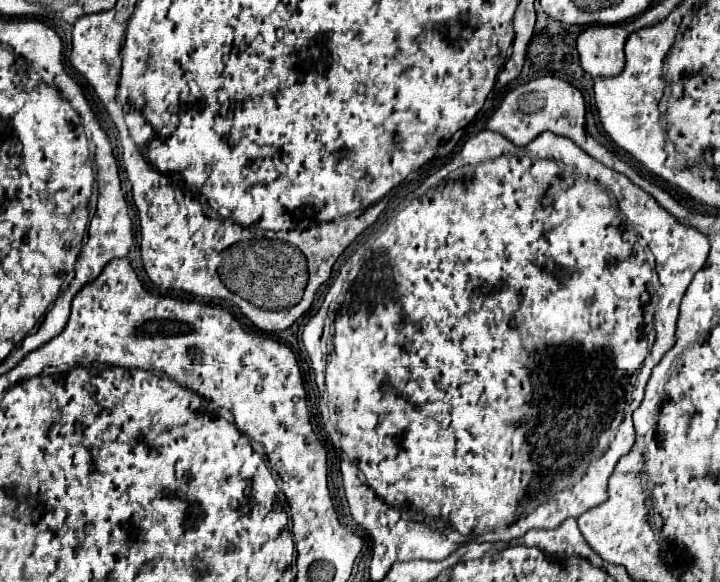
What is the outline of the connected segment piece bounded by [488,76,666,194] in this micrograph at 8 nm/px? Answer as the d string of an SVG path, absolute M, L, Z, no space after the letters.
M544 76L544 78L536 78L530 80L514 90L510 90L506 94L506 98L502 100L502 104L498 106L498 110L492 114L492 118L488 120L488 130L502 134L504 138L508 138L514 146L526 146L532 138L536 138L540 132L550 130L558 136L568 136L572 142L576 142L586 154L590 154L592 158L596 158L598 162L602 162L608 168L618 170L620 174L628 176L636 186L640 186L642 190L646 190L648 194L666 194L662 188L654 186L652 182L648 182L646 178L642 178L632 166L628 166L626 162L622 162L616 154L608 152L604 146L600 146L584 128L584 114L586 114L586 106L584 106L584 98L580 94L578 88L574 88L572 84L568 84L566 80L554 78L554 76Z

